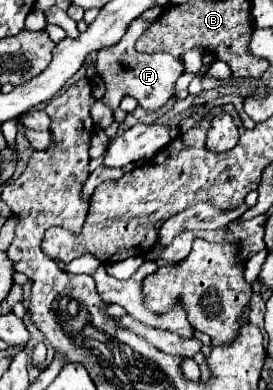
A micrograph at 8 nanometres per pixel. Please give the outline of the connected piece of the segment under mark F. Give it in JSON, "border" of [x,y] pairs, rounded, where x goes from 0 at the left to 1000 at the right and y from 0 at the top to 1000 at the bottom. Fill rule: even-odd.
{"border":[[[491,51],[454,97],[425,118],[396,118],[359,133],[359,185],[388,215],[388,241],[374,246],[374,262],[425,282],[440,272],[440,256],[454,241],[476,241],[505,256],[505,267],[535,282],[579,282],[593,267],[608,267],[615,251],[630,251],[630,226],[652,195],[674,185],[667,154],[645,154],[608,138],[513,138],[491,128],[498,103],[520,92],[520,82],[542,72],[549,56],[535,51]]]}

